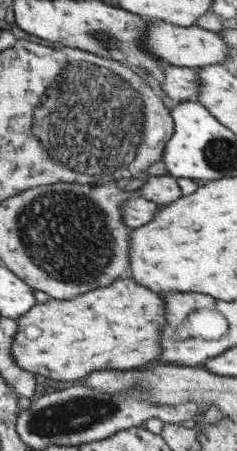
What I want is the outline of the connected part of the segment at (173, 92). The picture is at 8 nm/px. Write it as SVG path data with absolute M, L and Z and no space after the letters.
M168 65L163 68L162 75L160 90L174 103L197 98L198 84L194 69Z

